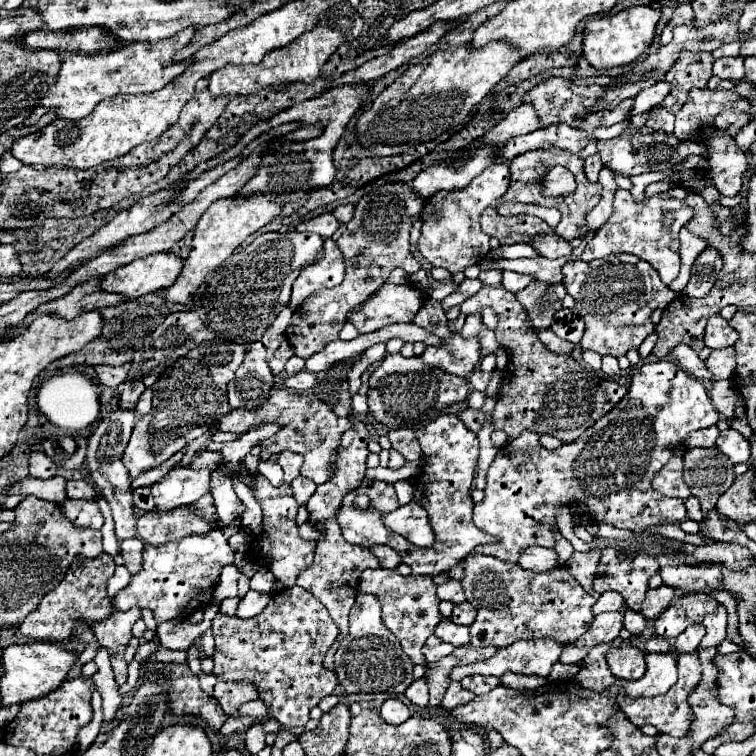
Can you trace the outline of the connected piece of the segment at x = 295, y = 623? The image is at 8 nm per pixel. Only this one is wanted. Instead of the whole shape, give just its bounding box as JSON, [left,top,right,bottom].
[211,585,339,727]

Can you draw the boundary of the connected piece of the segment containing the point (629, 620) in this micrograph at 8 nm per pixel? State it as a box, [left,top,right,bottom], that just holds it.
[625,609,647,635]

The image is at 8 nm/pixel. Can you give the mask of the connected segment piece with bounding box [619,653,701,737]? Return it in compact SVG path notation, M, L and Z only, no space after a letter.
M697 653L679 655L677 667L679 667L679 681L663 695L639 697L639 699L629 699L629 697L619 695L619 707L629 717L629 721L633 721L633 725L637 725L637 727L653 725L661 733L667 733L667 735L673 735L673 737L683 737L687 733L687 729L689 729L689 725L693 721L693 713L691 713L691 709L687 705L687 695L693 691L693 687L701 679L701 663L697 659Z

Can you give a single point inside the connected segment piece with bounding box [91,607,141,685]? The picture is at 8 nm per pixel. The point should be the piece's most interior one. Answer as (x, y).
(113, 633)

